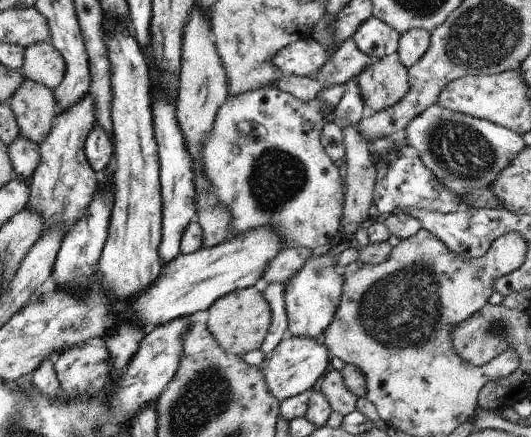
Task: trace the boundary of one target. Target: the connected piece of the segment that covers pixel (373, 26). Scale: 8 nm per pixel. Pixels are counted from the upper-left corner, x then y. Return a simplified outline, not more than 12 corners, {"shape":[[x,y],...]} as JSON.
{"shape":[[370,16],[352,38],[380,60],[397,52],[401,32]]}

